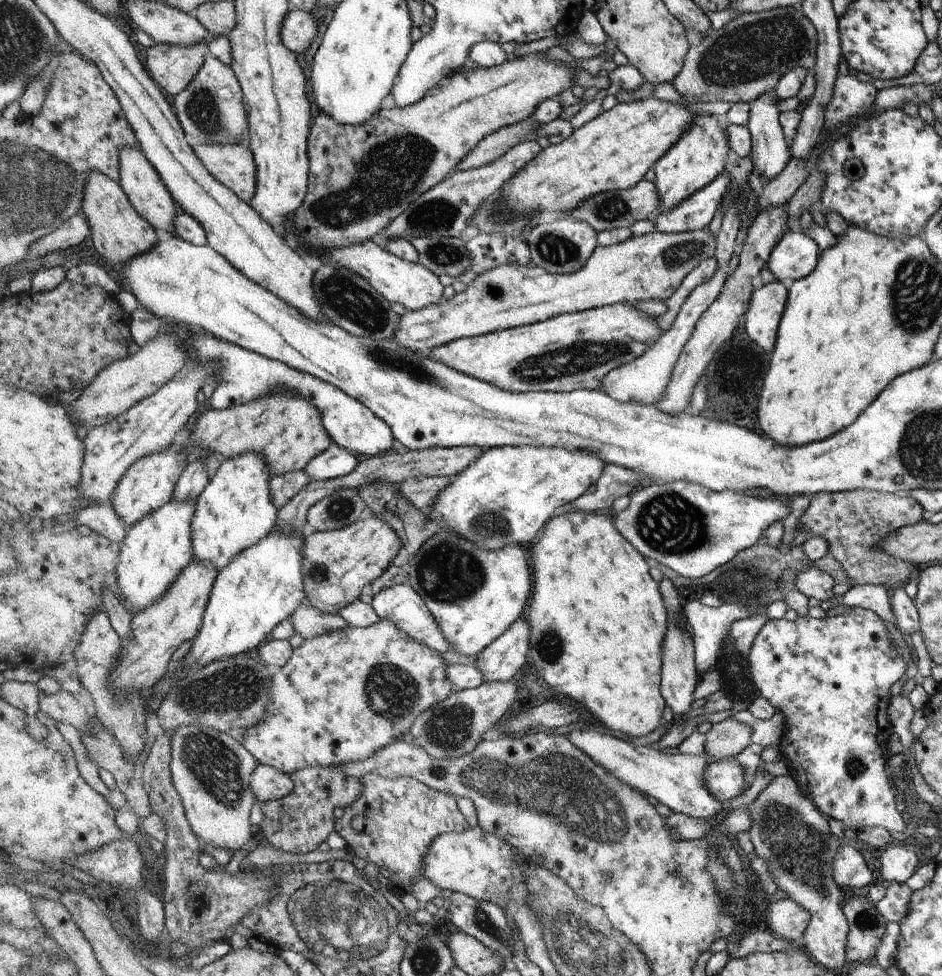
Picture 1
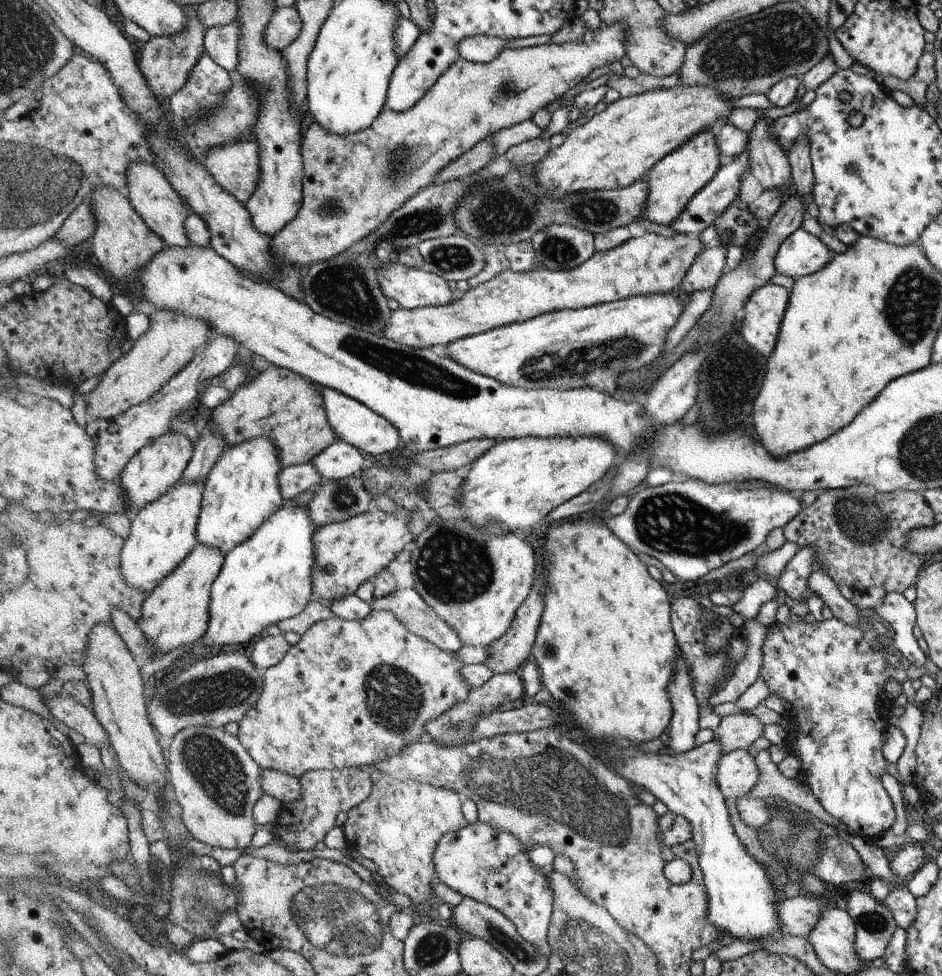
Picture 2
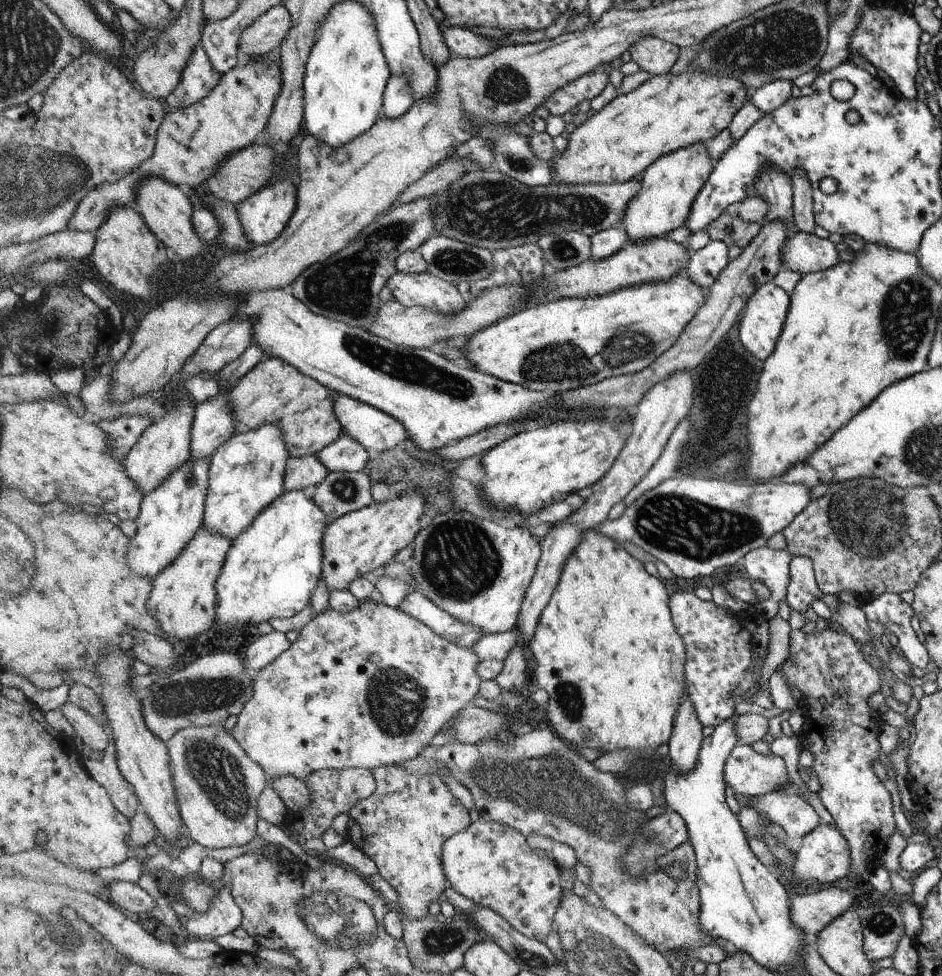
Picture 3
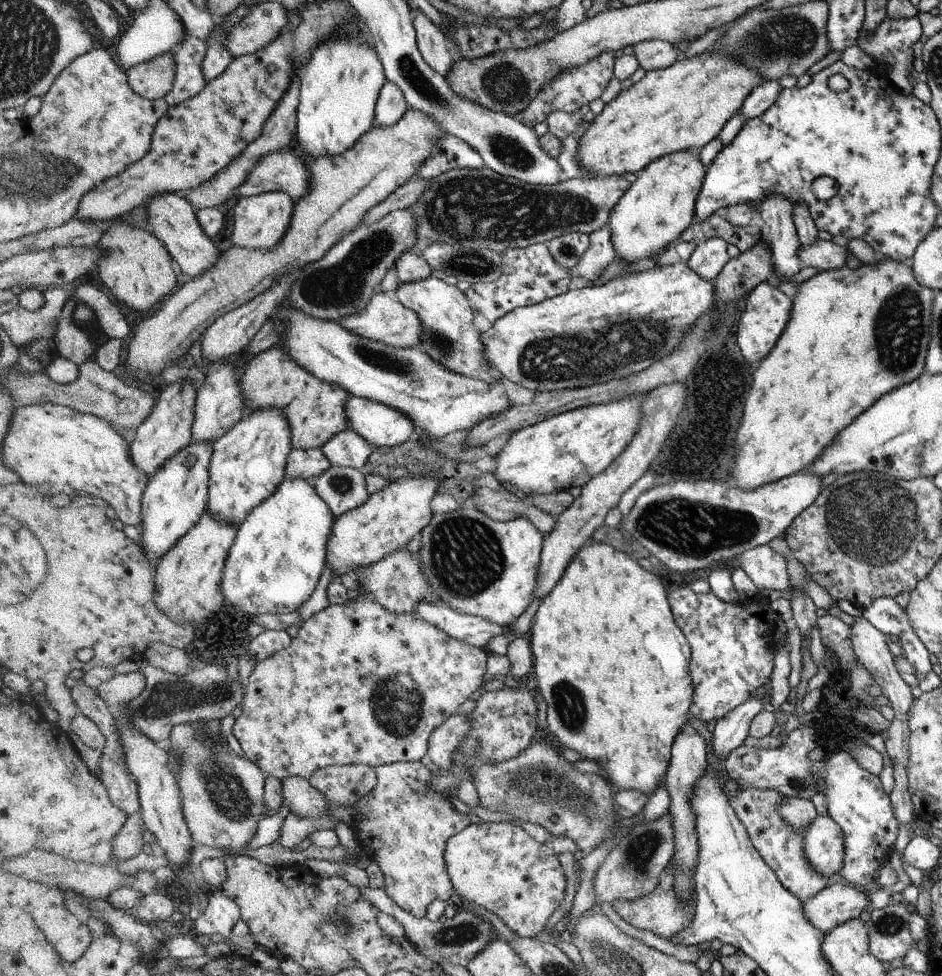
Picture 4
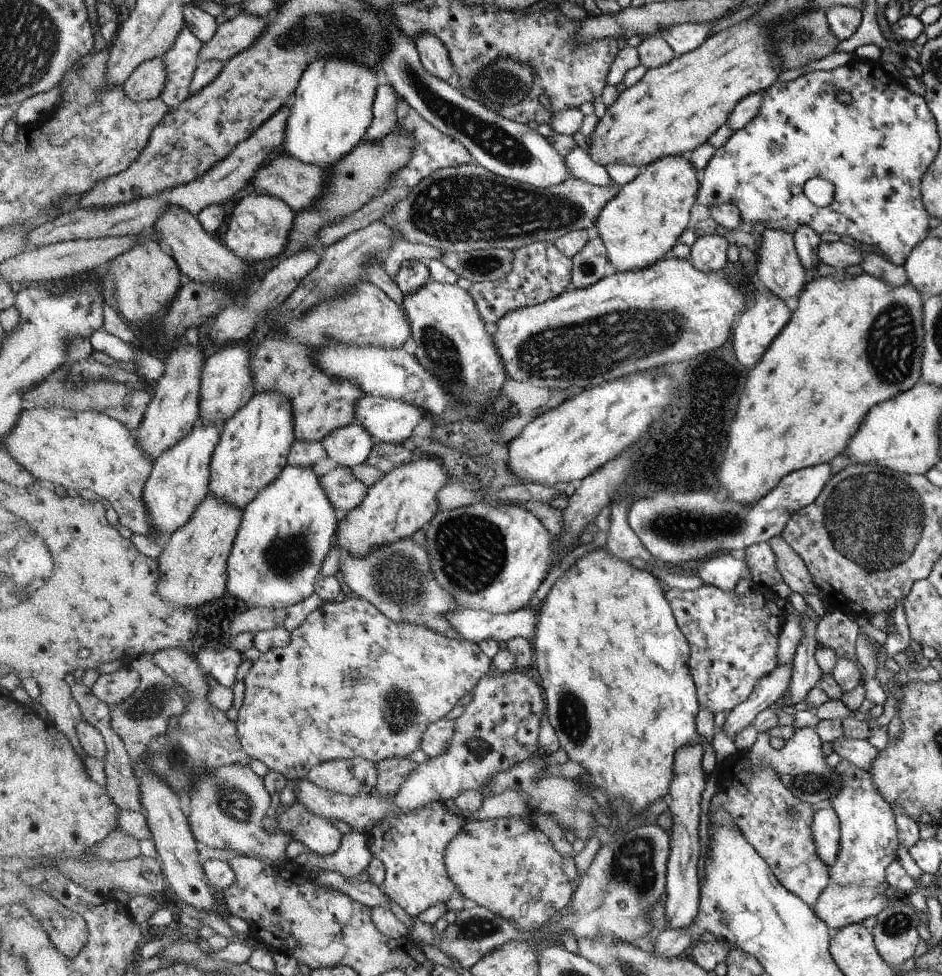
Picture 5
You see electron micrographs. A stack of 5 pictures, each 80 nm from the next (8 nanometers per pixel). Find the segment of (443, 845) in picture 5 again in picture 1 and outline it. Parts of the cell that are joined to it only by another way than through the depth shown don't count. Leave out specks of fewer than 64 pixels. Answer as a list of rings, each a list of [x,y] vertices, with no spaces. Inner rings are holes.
[[[374,773],[365,774],[359,778],[362,792],[348,806],[345,806],[341,818],[335,819],[335,831],[347,841],[347,850],[355,855],[362,863],[374,862],[391,872],[390,886],[398,886],[409,890],[410,882],[421,878],[422,861],[428,852],[429,844],[442,833],[463,833],[469,828],[464,816],[458,809],[457,798],[426,786],[419,780],[410,777],[387,779]],[[360,814],[368,815],[374,824],[371,834],[354,832],[351,826],[352,818]]]

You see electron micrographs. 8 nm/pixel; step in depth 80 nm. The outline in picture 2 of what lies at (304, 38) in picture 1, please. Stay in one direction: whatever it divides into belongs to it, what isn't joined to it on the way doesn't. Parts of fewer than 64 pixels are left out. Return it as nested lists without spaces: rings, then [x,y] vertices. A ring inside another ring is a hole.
[[[296,7],[277,8],[267,26],[265,42],[268,46],[283,51],[298,38],[302,25],[303,22]]]

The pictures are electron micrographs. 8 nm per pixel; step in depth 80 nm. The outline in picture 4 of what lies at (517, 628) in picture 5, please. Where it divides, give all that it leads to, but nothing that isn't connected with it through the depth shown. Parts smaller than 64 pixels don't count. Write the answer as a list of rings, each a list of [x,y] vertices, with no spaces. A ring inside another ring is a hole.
[[[424,601],[420,606],[416,606],[413,614],[436,625],[449,637],[473,647],[484,647],[490,637],[505,633],[511,627],[511,625],[503,627],[474,615],[459,613],[442,601],[436,603]]]

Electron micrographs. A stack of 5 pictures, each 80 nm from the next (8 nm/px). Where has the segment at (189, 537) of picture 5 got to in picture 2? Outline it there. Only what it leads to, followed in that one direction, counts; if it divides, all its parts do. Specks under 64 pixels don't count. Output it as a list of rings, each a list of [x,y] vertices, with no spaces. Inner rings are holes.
[[[199,542],[194,552],[147,598],[139,625],[158,655],[170,654],[206,636],[211,624],[212,589],[224,560],[222,551]]]

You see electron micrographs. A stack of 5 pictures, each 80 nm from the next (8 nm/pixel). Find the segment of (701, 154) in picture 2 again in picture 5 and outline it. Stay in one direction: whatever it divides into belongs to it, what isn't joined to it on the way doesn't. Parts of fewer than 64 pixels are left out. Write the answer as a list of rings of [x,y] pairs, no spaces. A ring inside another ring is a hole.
[[[687,155],[656,159],[641,169],[635,180],[623,185],[616,198],[601,211],[594,226],[604,241],[608,260],[620,273],[642,270],[661,261],[688,226],[696,200],[696,167]]]

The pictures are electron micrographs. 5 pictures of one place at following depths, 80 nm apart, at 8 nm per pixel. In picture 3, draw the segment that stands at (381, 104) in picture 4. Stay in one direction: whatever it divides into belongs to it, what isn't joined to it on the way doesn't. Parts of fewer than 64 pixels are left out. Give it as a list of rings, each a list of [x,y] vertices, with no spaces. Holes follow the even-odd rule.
[[[391,75],[383,98],[382,117],[398,118],[416,102],[411,80],[404,75]]]

